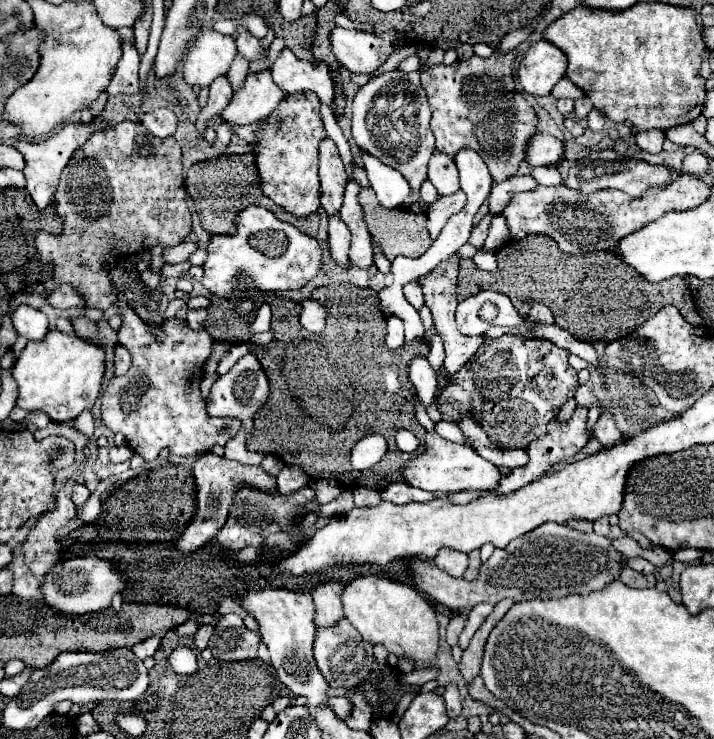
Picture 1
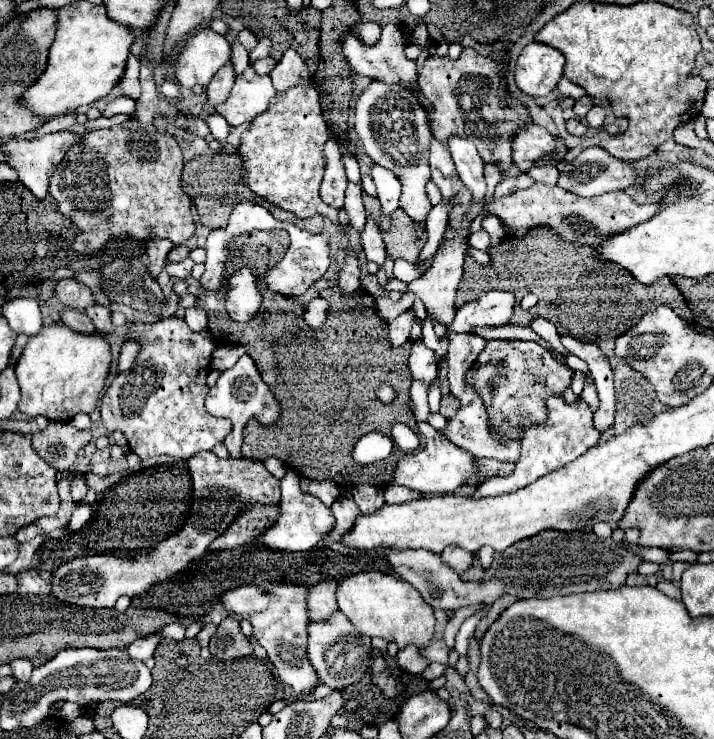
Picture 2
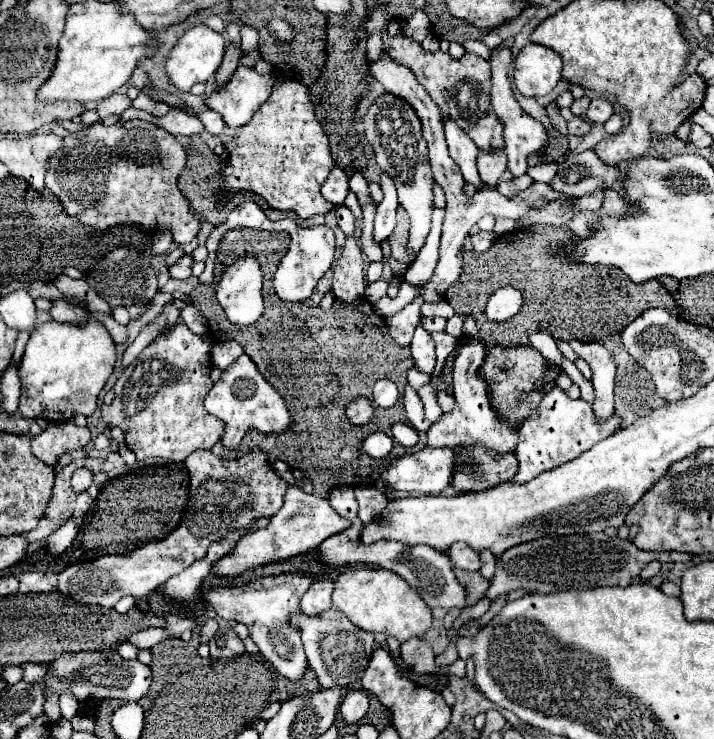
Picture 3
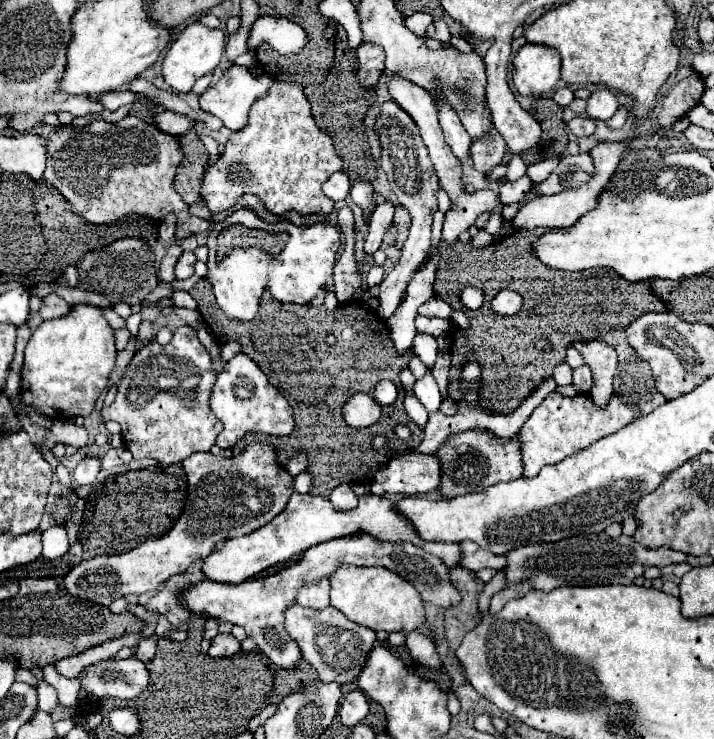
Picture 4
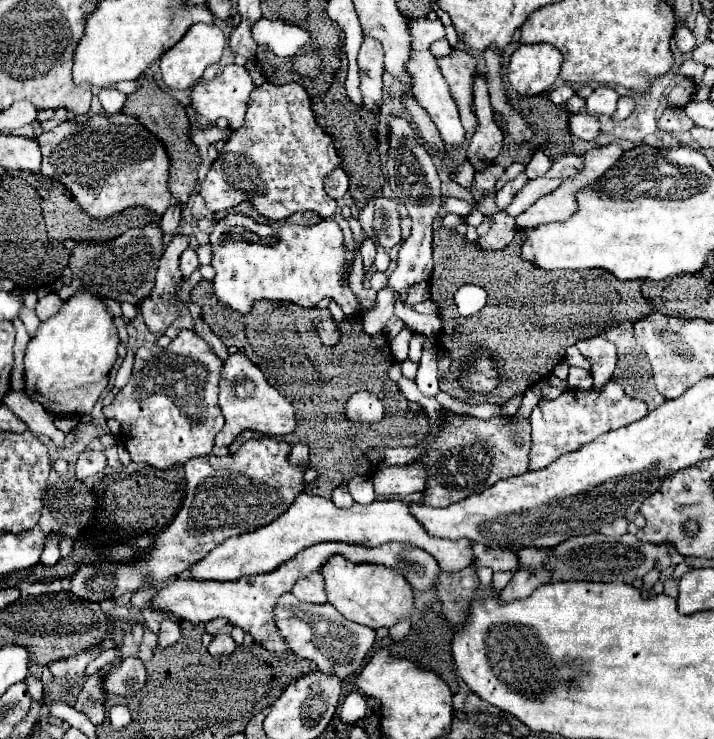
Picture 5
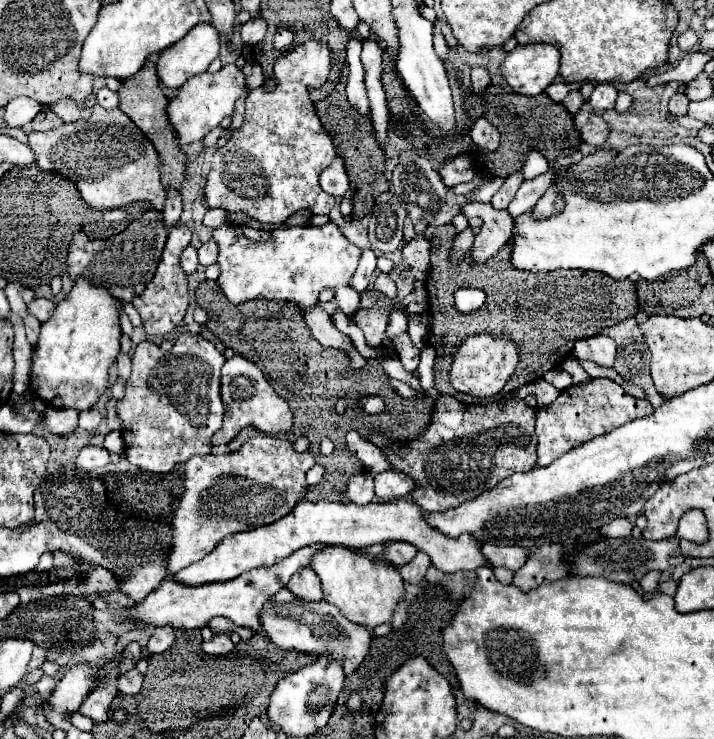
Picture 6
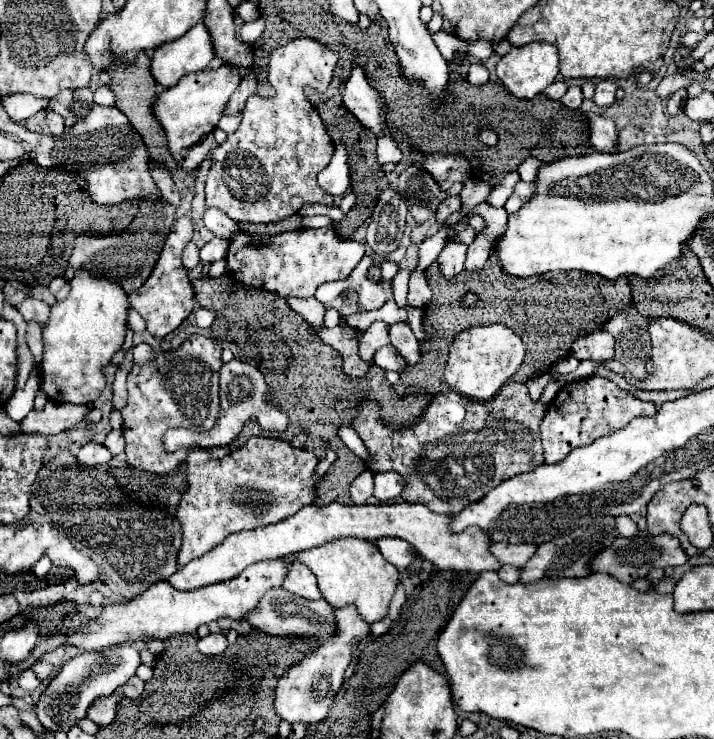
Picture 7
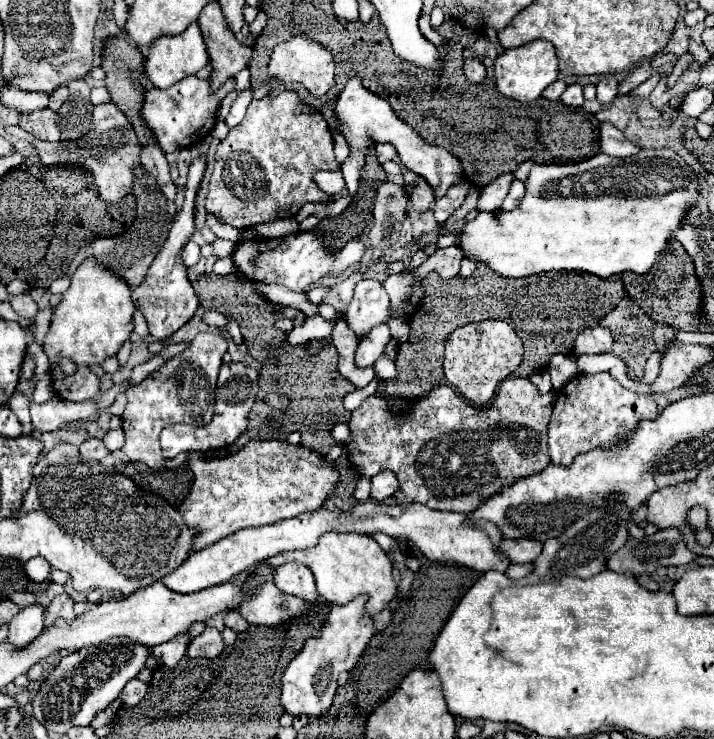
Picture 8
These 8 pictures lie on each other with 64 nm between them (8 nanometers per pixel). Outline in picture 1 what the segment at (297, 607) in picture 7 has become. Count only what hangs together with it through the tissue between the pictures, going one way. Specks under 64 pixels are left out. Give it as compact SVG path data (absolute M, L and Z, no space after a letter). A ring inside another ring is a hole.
M344 618L340 620L334 628L318 628L316 632L316 640L314 640L314 658L316 664L322 672L322 676L326 678L326 682L332 688L354 688L358 686L362 680L366 680L372 672L372 664L374 664L374 656L372 656L372 644L366 642L356 628L352 628L352 624Z

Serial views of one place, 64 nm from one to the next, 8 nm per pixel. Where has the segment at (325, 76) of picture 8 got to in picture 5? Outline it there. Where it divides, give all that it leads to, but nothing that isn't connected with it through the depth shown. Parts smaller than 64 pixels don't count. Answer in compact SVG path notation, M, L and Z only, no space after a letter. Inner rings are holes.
M300 54L300 56L294 58L294 68L302 76L316 78L318 70L320 70L320 58L316 54ZM266 82L264 86L258 86L250 94L248 110L244 126L234 130L232 136L226 140L222 152L214 160L212 168L208 170L204 182L200 184L200 196L206 200L206 206L210 212L222 212L238 206L246 200L246 196L252 200L254 208L272 220L282 220L294 212L318 212L318 214L334 214L336 202L334 198L326 196L324 192L324 178L328 172L336 170L340 166L340 158L336 154L332 138L316 124L310 98L302 84L290 82L282 86L274 86Z

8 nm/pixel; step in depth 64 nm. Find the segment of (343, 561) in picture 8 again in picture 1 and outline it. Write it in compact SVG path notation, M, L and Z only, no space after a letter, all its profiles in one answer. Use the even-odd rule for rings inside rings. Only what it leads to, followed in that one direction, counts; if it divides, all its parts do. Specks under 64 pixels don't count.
M378 576L352 580L342 594L344 612L350 624L370 644L380 644L396 658L412 660L420 666L432 666L438 656L440 626L432 606L410 586Z

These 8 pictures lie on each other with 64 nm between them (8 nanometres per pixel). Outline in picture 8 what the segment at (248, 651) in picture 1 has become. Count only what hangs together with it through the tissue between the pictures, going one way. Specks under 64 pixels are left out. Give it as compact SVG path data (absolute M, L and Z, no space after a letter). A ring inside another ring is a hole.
M206 628L200 636L196 636L190 646L188 646L188 654L190 656L202 656L202 658L216 658L222 650L224 650L224 640L220 636L220 630L216 628Z

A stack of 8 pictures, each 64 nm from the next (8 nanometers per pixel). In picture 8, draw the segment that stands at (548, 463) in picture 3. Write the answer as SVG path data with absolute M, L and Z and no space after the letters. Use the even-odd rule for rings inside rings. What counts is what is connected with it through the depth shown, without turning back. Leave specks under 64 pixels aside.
M608 372L580 374L564 388L556 390L554 412L548 422L548 452L550 460L570 464L576 454L588 452L602 444L614 444L626 438L636 422L654 420L658 406L652 394L634 394L620 386Z

